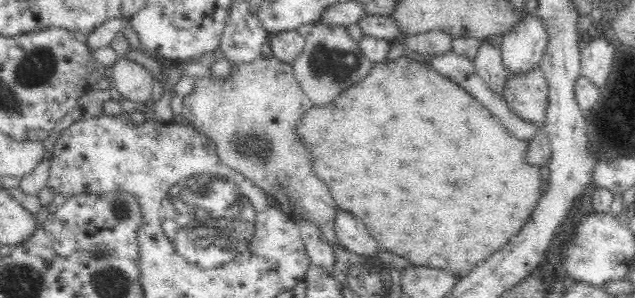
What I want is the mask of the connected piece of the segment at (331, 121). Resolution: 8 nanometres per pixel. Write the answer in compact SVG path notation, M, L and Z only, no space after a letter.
M410 54L395 61L376 64L366 78L354 84L336 102L330 102L328 106L312 106L308 114L302 118L302 122L298 124L298 132L300 137L304 138L302 141L312 149L314 173L328 185L337 208L348 210L355 217L362 219L370 237L374 238L376 244L386 252L393 252L412 265L445 270L448 274L454 275L458 281L464 278L474 266L478 266L480 262L486 262L486 258L502 250L512 238L516 237L530 220L538 202L544 196L546 183L542 179L539 166L526 162L528 141L517 139L464 88L442 77L429 66L425 66L422 61L415 61Z

